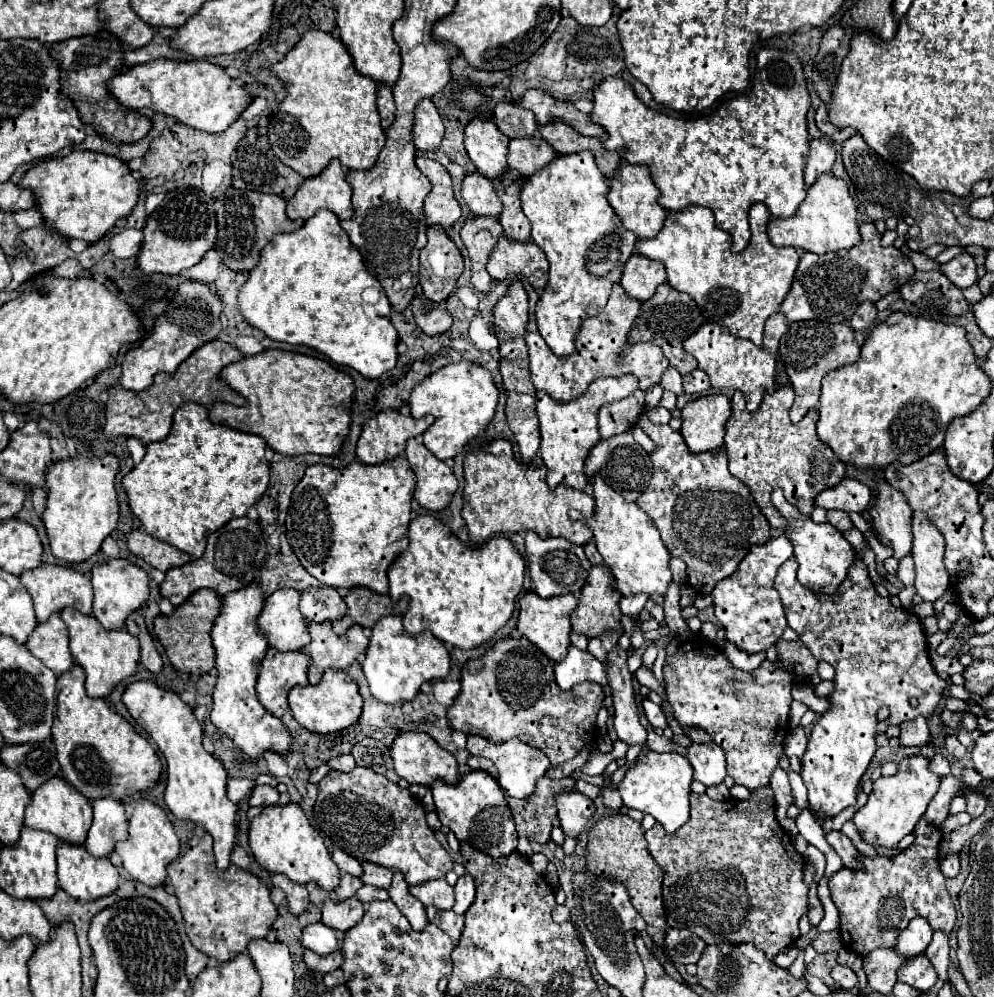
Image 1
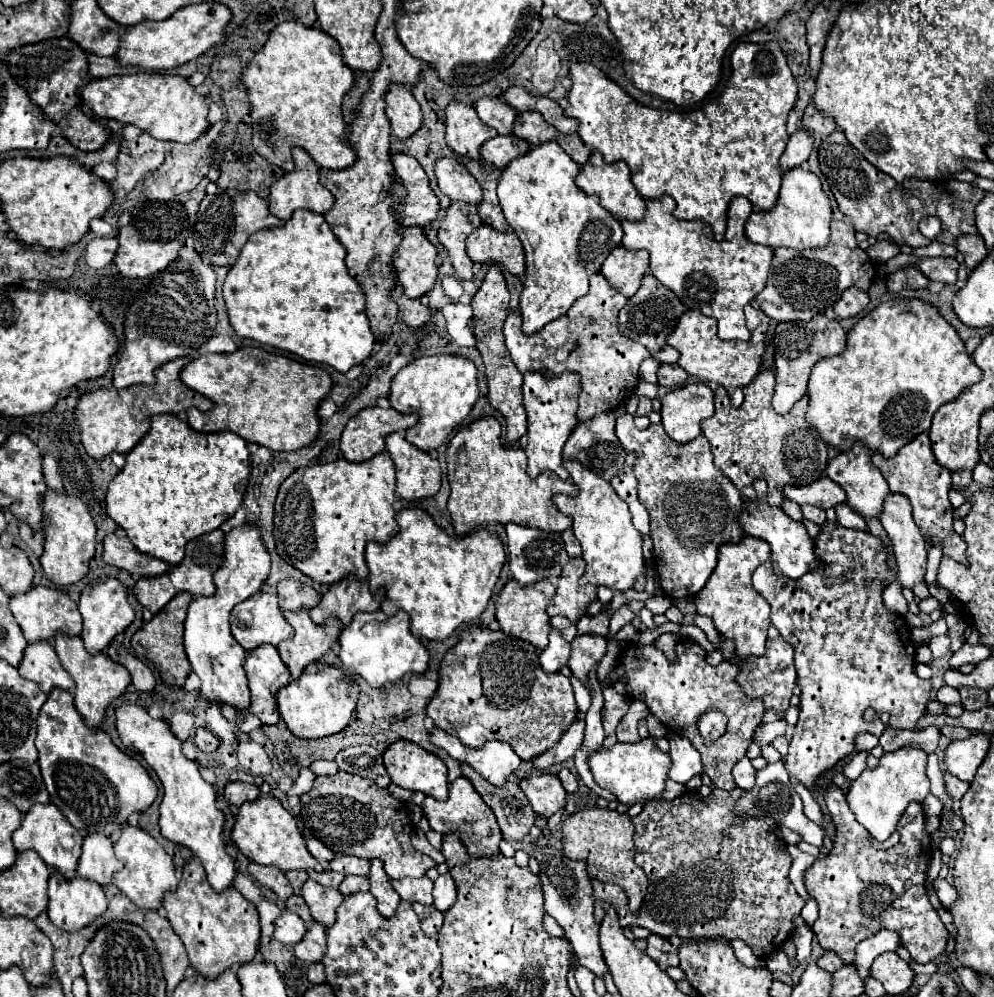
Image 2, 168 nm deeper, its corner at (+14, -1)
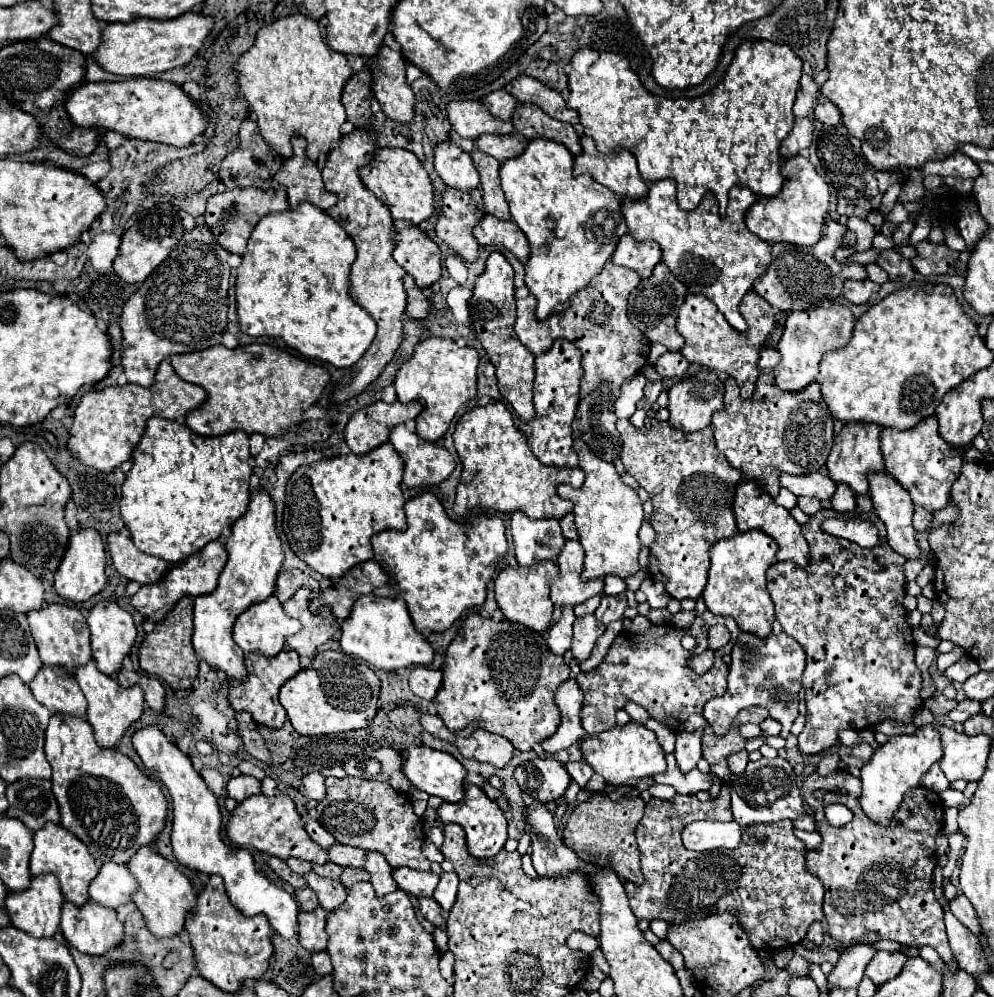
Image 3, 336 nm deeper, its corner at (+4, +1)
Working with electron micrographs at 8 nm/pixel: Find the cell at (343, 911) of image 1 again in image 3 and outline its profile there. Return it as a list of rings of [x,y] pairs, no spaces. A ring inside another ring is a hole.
[[[307,873],[305,875],[305,881],[307,885],[317,893],[319,897],[319,905],[331,913],[331,911],[337,911],[343,901],[345,901],[345,895],[347,895],[347,889],[343,887],[341,881],[331,881],[327,877],[319,877],[317,873]]]

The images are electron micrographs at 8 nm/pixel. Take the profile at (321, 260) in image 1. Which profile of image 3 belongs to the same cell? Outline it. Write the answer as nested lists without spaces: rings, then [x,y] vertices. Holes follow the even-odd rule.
[[[301,203],[295,211],[269,213],[259,221],[249,237],[243,263],[237,267],[237,315],[241,331],[259,337],[281,337],[291,349],[335,367],[353,367],[375,339],[377,323],[349,295],[349,269],[355,261],[353,239],[323,209]]]

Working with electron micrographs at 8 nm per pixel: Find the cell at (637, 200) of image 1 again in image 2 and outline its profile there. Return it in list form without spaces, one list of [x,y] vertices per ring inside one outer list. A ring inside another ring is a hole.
[[[593,151],[589,157],[589,165],[583,165],[579,175],[575,177],[575,183],[579,189],[583,189],[589,195],[599,195],[601,205],[611,211],[619,221],[629,219],[629,221],[639,221],[645,215],[645,199],[637,193],[637,189],[631,183],[631,173],[625,161],[615,161],[615,163],[605,163],[601,153]]]

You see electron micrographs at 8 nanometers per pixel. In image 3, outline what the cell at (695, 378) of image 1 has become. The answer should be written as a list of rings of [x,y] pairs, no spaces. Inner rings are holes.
[[[665,353],[665,355],[661,355],[657,359],[655,369],[663,377],[683,379],[685,373],[687,373],[687,369],[689,369],[689,363],[687,363],[687,359],[681,353]]]

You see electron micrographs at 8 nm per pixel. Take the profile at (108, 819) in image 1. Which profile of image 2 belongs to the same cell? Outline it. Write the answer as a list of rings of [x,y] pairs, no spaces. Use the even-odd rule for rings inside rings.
[[[99,833],[85,837],[77,875],[107,887],[113,881],[113,873],[117,873],[117,869],[121,869],[121,861],[117,861],[113,855],[113,841]]]

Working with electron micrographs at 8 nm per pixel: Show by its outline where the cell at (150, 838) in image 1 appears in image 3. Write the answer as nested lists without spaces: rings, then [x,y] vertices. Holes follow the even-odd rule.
[[[141,847],[127,865],[139,885],[137,891],[131,895],[131,901],[143,913],[149,931],[157,937],[181,933],[187,911],[195,907],[195,891],[189,879],[171,861],[167,861],[155,847]]]

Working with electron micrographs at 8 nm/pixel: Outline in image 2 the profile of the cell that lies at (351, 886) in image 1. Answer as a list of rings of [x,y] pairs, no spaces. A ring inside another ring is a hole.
[[[309,869],[309,877],[325,887],[337,887],[341,883],[341,879],[345,877],[343,873],[335,873],[335,871],[323,871],[323,873],[317,873],[315,869]]]

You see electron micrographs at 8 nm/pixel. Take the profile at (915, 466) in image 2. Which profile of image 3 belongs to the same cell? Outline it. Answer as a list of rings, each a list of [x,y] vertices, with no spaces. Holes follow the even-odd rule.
[[[923,419],[923,425],[911,431],[881,431],[881,451],[885,469],[893,475],[913,497],[913,503],[927,511],[943,509],[951,501],[951,485],[961,473],[963,455],[939,437],[937,419]]]

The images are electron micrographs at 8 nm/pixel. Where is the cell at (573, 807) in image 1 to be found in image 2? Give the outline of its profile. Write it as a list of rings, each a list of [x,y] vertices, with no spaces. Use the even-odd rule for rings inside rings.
[[[541,773],[541,775],[529,775],[519,781],[521,791],[527,795],[533,811],[543,817],[551,817],[557,809],[565,807],[565,789],[557,775],[553,773]]]

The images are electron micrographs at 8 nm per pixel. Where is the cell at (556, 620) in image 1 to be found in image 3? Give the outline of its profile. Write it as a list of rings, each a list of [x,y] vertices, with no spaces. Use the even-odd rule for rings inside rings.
[[[539,563],[539,567],[505,567],[495,579],[495,599],[503,615],[513,621],[521,623],[537,633],[545,633],[553,619],[553,603],[549,599],[549,587],[553,579],[559,575],[557,563]]]

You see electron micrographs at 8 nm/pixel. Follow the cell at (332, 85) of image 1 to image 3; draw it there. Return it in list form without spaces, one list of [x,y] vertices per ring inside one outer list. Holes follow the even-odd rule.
[[[297,13],[277,19],[275,23],[263,27],[257,33],[253,47],[241,55],[235,73],[239,75],[239,89],[243,97],[247,99],[251,111],[257,115],[259,133],[281,157],[289,159],[293,155],[291,139],[299,135],[307,139],[307,157],[311,161],[317,161],[321,153],[329,153],[331,147],[339,141],[341,125],[347,121],[341,103],[341,91],[345,83],[353,77],[353,69],[349,67],[347,57],[343,53],[337,53],[327,45],[325,27],[317,21]]]

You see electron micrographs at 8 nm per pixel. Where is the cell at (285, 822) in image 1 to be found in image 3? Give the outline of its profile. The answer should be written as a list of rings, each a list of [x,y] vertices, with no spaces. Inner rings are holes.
[[[259,793],[241,801],[227,823],[227,837],[239,847],[253,847],[257,851],[263,851],[279,859],[297,857],[297,859],[319,863],[319,865],[327,863],[329,859],[327,851],[311,841],[311,837],[307,835],[301,823],[301,815],[295,809],[295,803],[283,793],[277,793],[273,797]]]

